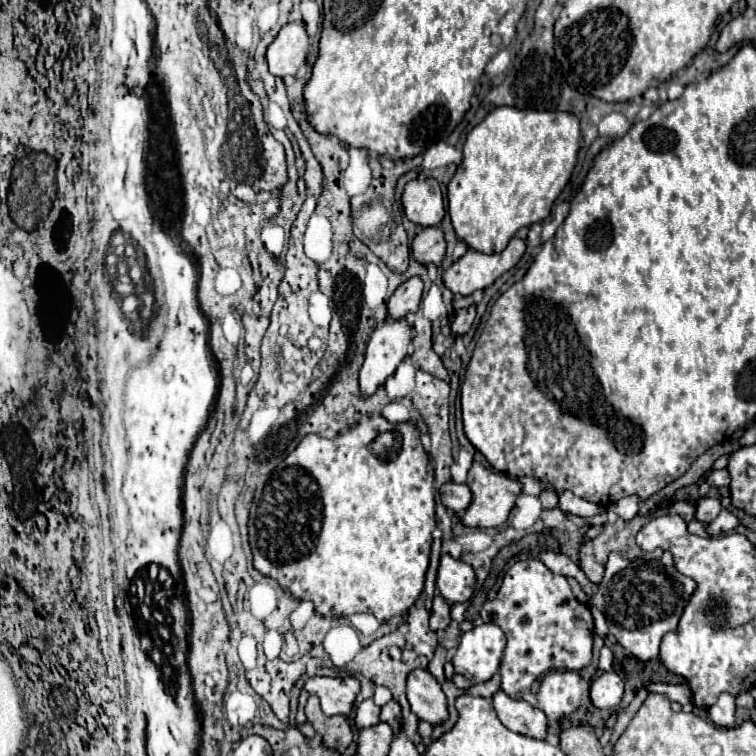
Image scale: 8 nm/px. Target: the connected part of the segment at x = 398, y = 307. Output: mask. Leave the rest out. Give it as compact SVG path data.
M411 277L409 281L401 283L395 293L387 301L389 315L393 319L405 317L409 311L417 311L421 303L421 293L423 293L423 281L421 277Z

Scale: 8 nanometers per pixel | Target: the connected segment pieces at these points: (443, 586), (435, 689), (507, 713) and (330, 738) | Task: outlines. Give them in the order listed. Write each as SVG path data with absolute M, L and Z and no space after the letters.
M443 553L437 571L437 587L449 603L469 601L475 591L475 571L469 563Z
M417 669L409 673L407 679L407 699L411 711L431 725L437 725L447 719L447 699L441 689L441 683L427 671Z
M503 691L495 693L493 705L507 729L519 735L529 735L533 739L547 739L547 717L543 711L531 707L525 701L515 701Z
M317 695L309 697L309 701L305 705L305 715L307 715L307 721L315 727L315 731L323 737L325 747L331 747L331 749L337 749L339 753L345 753L345 749L353 741L351 723L347 721L347 717L321 715L321 705L317 703Z

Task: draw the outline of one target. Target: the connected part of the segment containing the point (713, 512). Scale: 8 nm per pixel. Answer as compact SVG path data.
M705 497L705 499L699 499L697 501L697 521L713 521L719 513L721 513L721 501L719 499L713 499L713 497Z

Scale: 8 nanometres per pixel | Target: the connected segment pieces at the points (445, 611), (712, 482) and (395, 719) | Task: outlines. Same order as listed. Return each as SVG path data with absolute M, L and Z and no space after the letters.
M435 593L429 625L433 631L439 631L439 629L447 629L449 623L451 623L451 605L439 593Z
M721 469L721 471L713 471L707 475L707 483L709 487L723 487L723 485L729 485L731 477L727 473L727 469Z
M391 699L387 705L383 705L381 721L389 723L395 733L399 731L399 727L401 727L401 707L399 707L399 703L395 699Z

